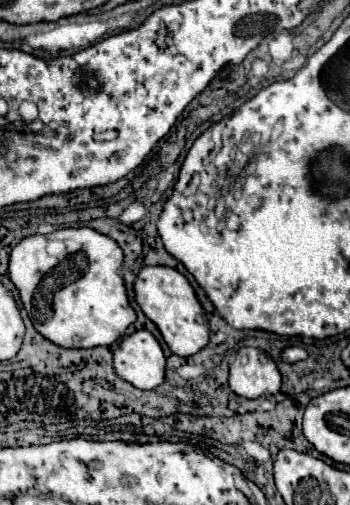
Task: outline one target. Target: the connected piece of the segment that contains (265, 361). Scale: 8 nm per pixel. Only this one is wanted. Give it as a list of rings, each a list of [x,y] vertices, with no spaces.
[[[242,347],[230,365],[230,387],[244,399],[276,395],[280,391],[278,367],[264,351]]]

